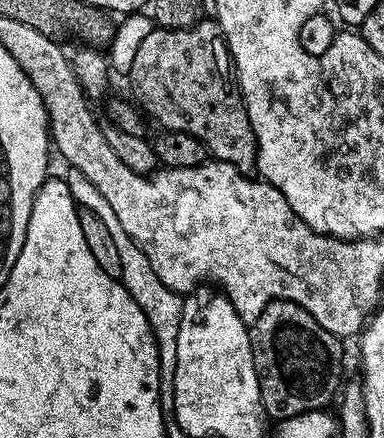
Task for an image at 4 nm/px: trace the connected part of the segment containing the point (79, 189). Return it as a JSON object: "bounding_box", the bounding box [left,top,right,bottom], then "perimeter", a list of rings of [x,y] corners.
{"bounding_box":[63,168,183,344],"perimeter":[[[72,168],[66,169],[66,171],[64,171],[63,177],[65,183],[71,188],[73,199],[77,202],[78,207],[87,209],[105,219],[107,229],[111,232],[112,239],[115,240],[116,251],[119,252],[122,264],[122,274],[119,280],[125,285],[127,292],[135,300],[135,304],[139,304],[139,308],[143,308],[143,316],[147,316],[147,324],[151,324],[151,332],[155,336],[155,340],[159,344],[177,343],[179,320],[183,316],[182,295],[167,288],[167,284],[163,284],[163,280],[159,280],[159,276],[155,276],[155,268],[151,268],[151,260],[133,243],[131,236],[127,236],[127,232],[119,224],[119,220],[111,212],[111,204],[107,204],[107,200],[103,200],[103,192],[99,192],[99,188],[95,188],[95,184],[91,184],[91,180],[87,180],[87,176],[83,176],[83,172]]]}

